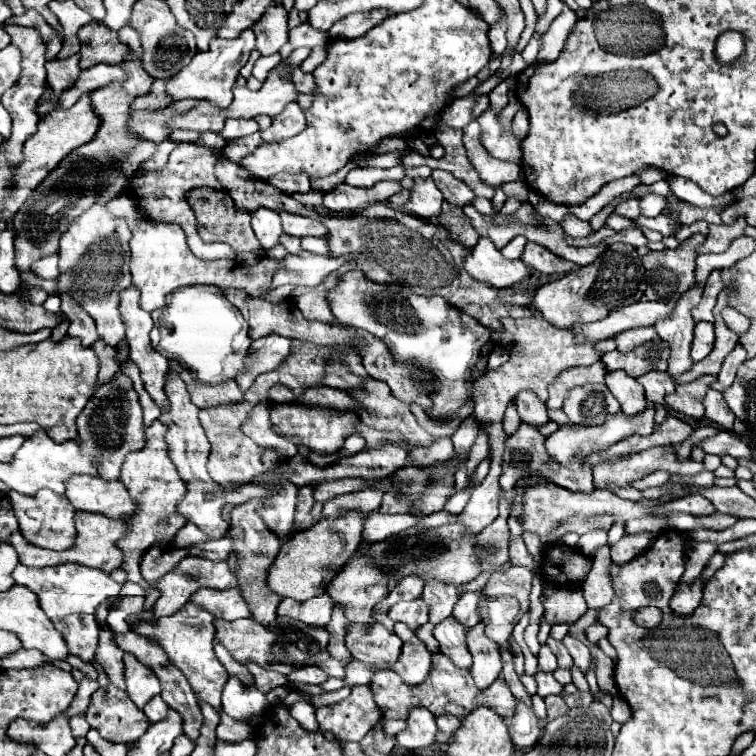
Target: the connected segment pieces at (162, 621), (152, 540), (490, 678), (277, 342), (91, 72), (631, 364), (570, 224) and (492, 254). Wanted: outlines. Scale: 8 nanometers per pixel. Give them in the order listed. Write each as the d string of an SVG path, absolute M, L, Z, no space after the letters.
M188 602L180 612L176 612L174 616L158 618L158 620L144 620L140 618L138 624L130 624L130 630L138 635L146 636L154 642L158 642L166 654L170 656L170 660L174 662L174 666L178 666L182 670L182 674L188 678L192 690L198 694L198 698L206 700L208 704L214 706L214 710L220 710L220 694L222 694L222 684L226 682L226 668L218 662L214 650L212 650L212 638L214 638L214 616L196 606L194 602Z
M158 420L152 426L148 426L146 428L146 446L140 452L126 454L124 464L122 464L122 482L126 484L130 496L134 496L134 500L138 500L138 512L134 512L134 516L130 520L126 520L130 524L130 532L122 540L118 540L118 546L124 552L122 568L126 570L128 580L140 584L146 590L145 610L154 608L156 600L160 598L160 592L156 588L148 586L146 580L142 578L140 568L138 568L140 558L150 546L172 542L174 534L186 524L186 518L176 512L178 502L186 496L186 482L178 476L178 470L168 456L168 444L164 440L166 430L168 430L168 426Z
M482 620L468 628L468 648L474 660L470 672L478 688L488 688L500 676L502 661L500 649L486 636L486 624Z
M270 334L264 338L258 338L252 342L252 350L250 350L250 372L244 372L242 376L238 376L238 386L242 390L248 390L256 376L270 372L274 368L278 368L290 354L290 342L292 338L284 338L278 334Z
M96 64L94 68L88 68L88 70L82 70L78 80L66 90L62 92L60 100L62 100L62 106L72 106L76 104L76 100L84 94L88 94L90 90L98 90L106 84L112 84L112 82L124 82L126 80L126 70L118 64Z
M644 344L642 348L636 348L634 352L618 352L612 350L602 356L602 362L606 366L606 372L624 370L628 376L638 378L650 370L666 370L666 344Z
M576 216L566 218L566 220L562 222L562 228L564 228L564 230L566 230L566 234L568 234L568 236L572 236L572 238L590 238L590 236L594 234L592 226L590 226L588 222L578 220Z
M480 238L472 252L464 258L464 270L476 280L492 288L510 288L530 276L530 268L522 260L508 260L488 240Z

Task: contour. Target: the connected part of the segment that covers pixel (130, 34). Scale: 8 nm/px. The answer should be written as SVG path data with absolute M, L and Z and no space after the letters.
M126 24L126 28L122 28L120 32L120 40L130 48L130 54L136 58L142 58L142 46L140 46L140 36Z

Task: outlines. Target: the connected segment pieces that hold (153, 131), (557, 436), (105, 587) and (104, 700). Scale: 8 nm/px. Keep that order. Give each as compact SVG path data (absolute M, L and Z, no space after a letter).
M182 100L182 102L172 102L162 110L136 110L130 118L130 128L138 132L144 140L160 144L170 136L168 122L174 116L188 114L194 106L196 106L196 100Z
M652 406L646 408L644 412L640 412L638 416L626 416L626 414L618 412L618 414L610 416L610 420L606 420L606 424L602 424L602 426L560 426L552 436L546 438L546 450L558 464L568 464L572 458L576 458L576 460L588 458L592 452L602 452L632 434L648 436L654 432L654 428L656 428L656 424L654 424Z
M18 564L12 578L16 580L16 584L30 588L38 596L40 608L46 612L48 618L62 618L70 614L94 614L102 602L120 596L122 590L122 586L108 572L80 564L58 564L48 568L28 568L24 564Z
M114 684L98 688L92 694L86 710L86 722L102 736L118 736L106 740L122 744L134 744L134 740L138 740L138 736L142 736L148 728L144 712L134 708L130 696Z

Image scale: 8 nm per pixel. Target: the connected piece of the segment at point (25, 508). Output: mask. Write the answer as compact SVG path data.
M10 490L8 496L12 500L12 508L16 512L20 530L30 544L48 548L48 550L70 550L74 546L74 538L76 538L74 514L76 514L76 510L66 496L54 494L50 490L42 490L36 496L24 496L24 494Z

